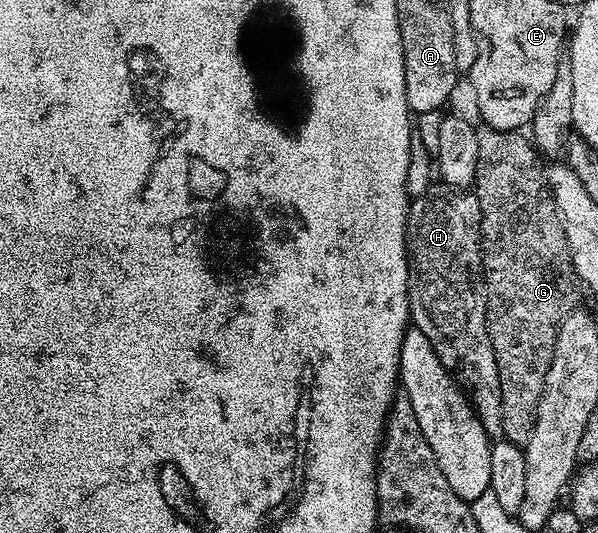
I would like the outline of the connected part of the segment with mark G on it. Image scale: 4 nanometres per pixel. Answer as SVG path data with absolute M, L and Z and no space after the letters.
M479 126L476 127L475 132L477 134L477 174L475 175L473 191L476 200L481 206L482 222L480 224L480 231L481 249L483 252L483 276L487 293L487 333L489 334L489 342L493 346L493 354L497 358L497 374L501 378L502 439L520 446L525 446L529 442L529 438L533 438L533 426L535 425L537 406L539 405L541 394L545 390L545 378L549 374L551 359L555 357L555 343L557 342L559 327L561 326L561 322L565 322L567 315L575 311L577 305L580 303L579 288L581 289L581 281L571 261L571 255L567 249L565 230L563 229L563 220L559 217L559 211L551 193L551 185L547 183L547 174L544 165L542 163L539 165L541 156L535 145L526 135L523 137L524 133L519 130L506 132L505 130Z

